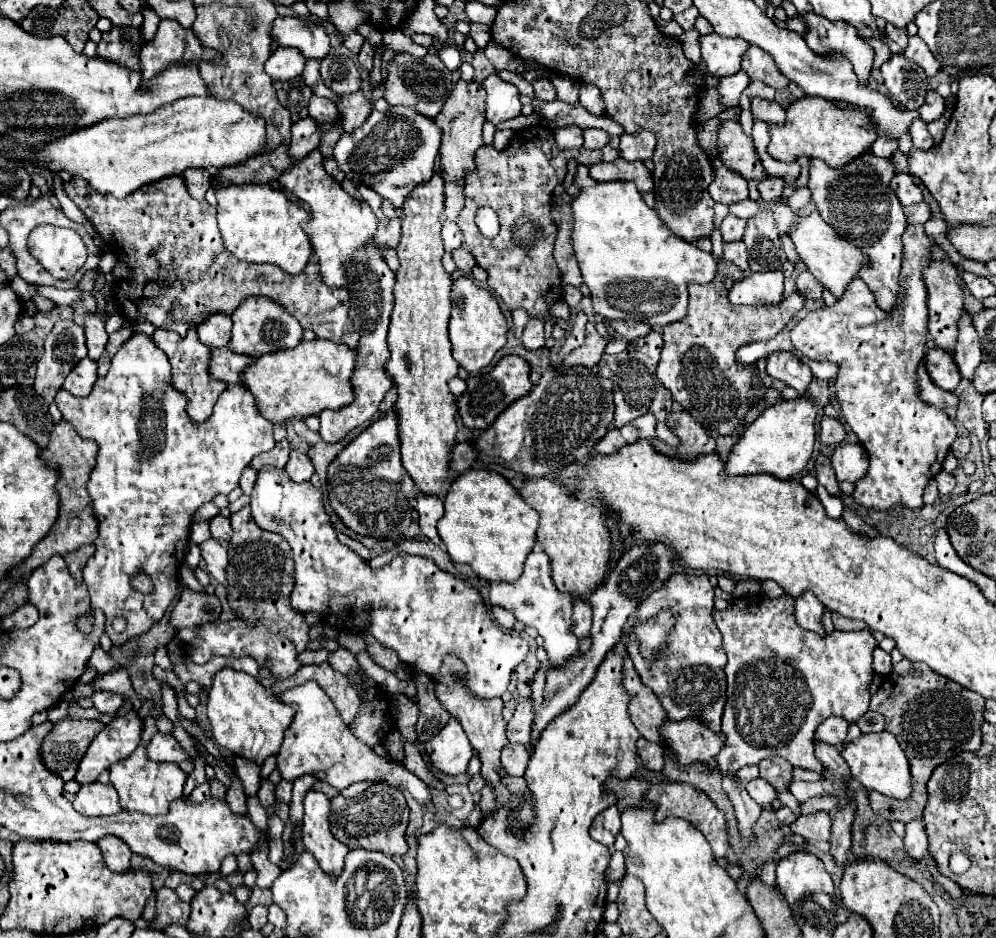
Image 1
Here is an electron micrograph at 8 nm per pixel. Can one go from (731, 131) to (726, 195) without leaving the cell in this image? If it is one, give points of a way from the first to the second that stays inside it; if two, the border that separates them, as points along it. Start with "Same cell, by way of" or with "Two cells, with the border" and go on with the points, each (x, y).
Two cells, with the border (717, 156), (719, 157), (719, 159), (722, 159), (722, 162), (726, 164), (728, 168), (731, 168), (736, 172), (740, 172), (740, 174), (748, 181)

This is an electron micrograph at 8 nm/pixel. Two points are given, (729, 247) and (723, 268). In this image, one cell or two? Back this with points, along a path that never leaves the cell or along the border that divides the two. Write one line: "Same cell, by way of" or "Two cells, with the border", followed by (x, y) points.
Two cells, with the border (723, 259), (733, 262), (734, 264), (736, 264), (736, 266), (739, 266), (743, 271), (746, 272)

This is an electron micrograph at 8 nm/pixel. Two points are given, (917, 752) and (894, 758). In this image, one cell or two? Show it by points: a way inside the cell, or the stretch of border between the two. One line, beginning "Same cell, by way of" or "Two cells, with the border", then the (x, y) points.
Two cells, with the border (869, 791), (880, 792), (880, 794), (896, 800), (907, 800), (913, 792), (910, 761), (907, 759), (906, 754), (904, 754), (894, 734), (885, 729)

